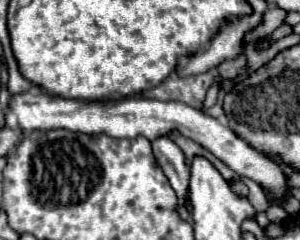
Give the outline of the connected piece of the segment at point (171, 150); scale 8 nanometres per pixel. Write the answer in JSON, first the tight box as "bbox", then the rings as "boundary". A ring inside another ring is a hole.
{"bbox":[152,136,190,218],"boundary":[[[162,136],[158,140],[152,142],[152,150],[154,150],[154,156],[160,164],[160,168],[164,170],[164,174],[168,176],[172,188],[176,190],[178,194],[178,200],[180,200],[180,208],[178,212],[182,214],[182,218],[188,218],[188,212],[184,208],[184,194],[188,190],[188,178],[190,178],[190,170],[188,166],[184,164],[184,154],[182,150],[168,138],[168,136]]]}

